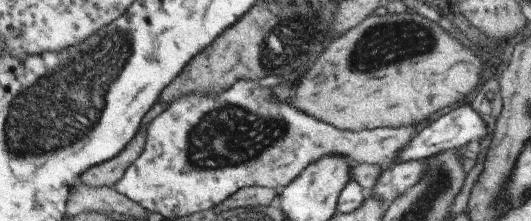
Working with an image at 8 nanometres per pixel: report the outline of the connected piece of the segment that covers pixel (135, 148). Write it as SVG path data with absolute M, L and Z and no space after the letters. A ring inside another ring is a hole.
M140 126L139 132L120 154L103 164L88 168L75 185L81 182L88 187L114 187L124 172L141 156L146 138L146 127L142 129Z

